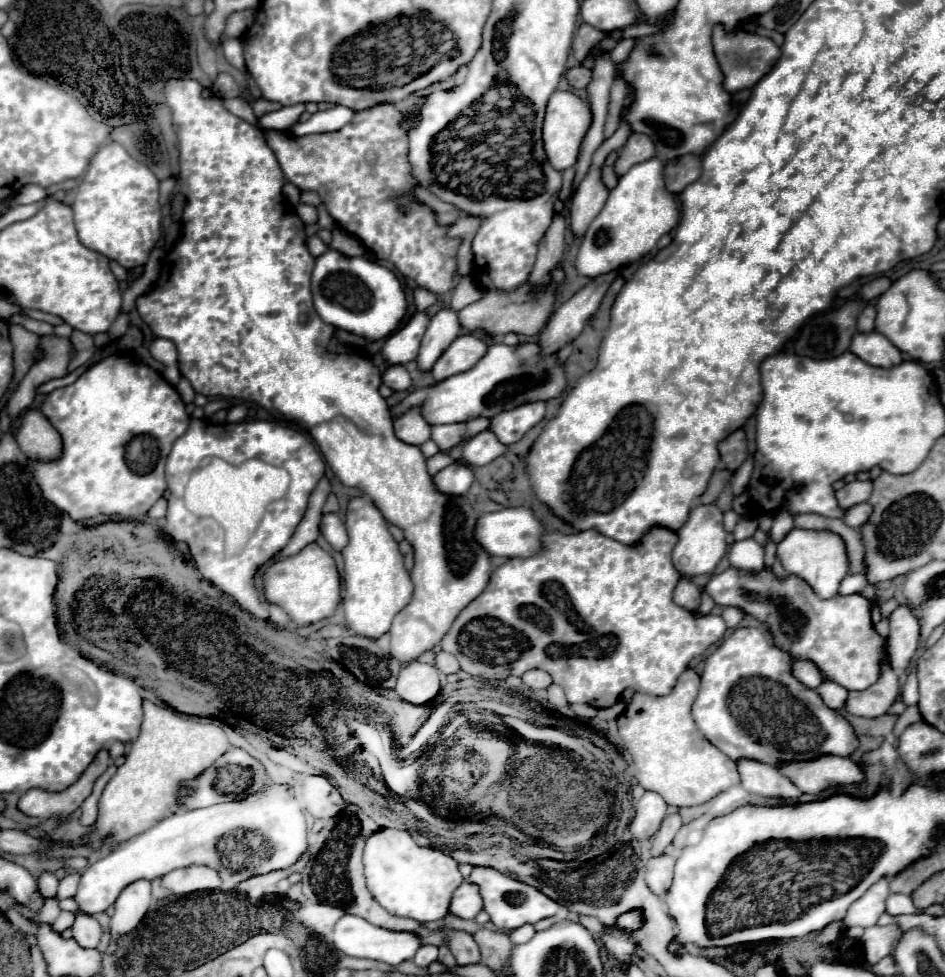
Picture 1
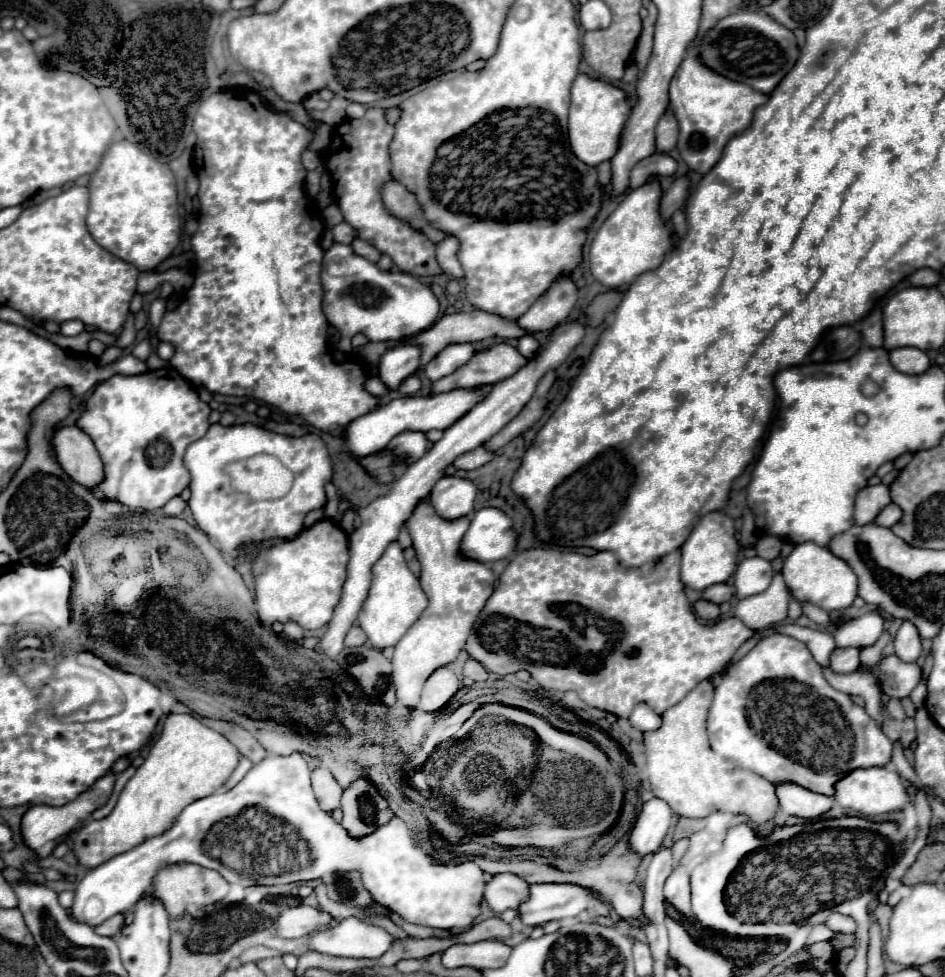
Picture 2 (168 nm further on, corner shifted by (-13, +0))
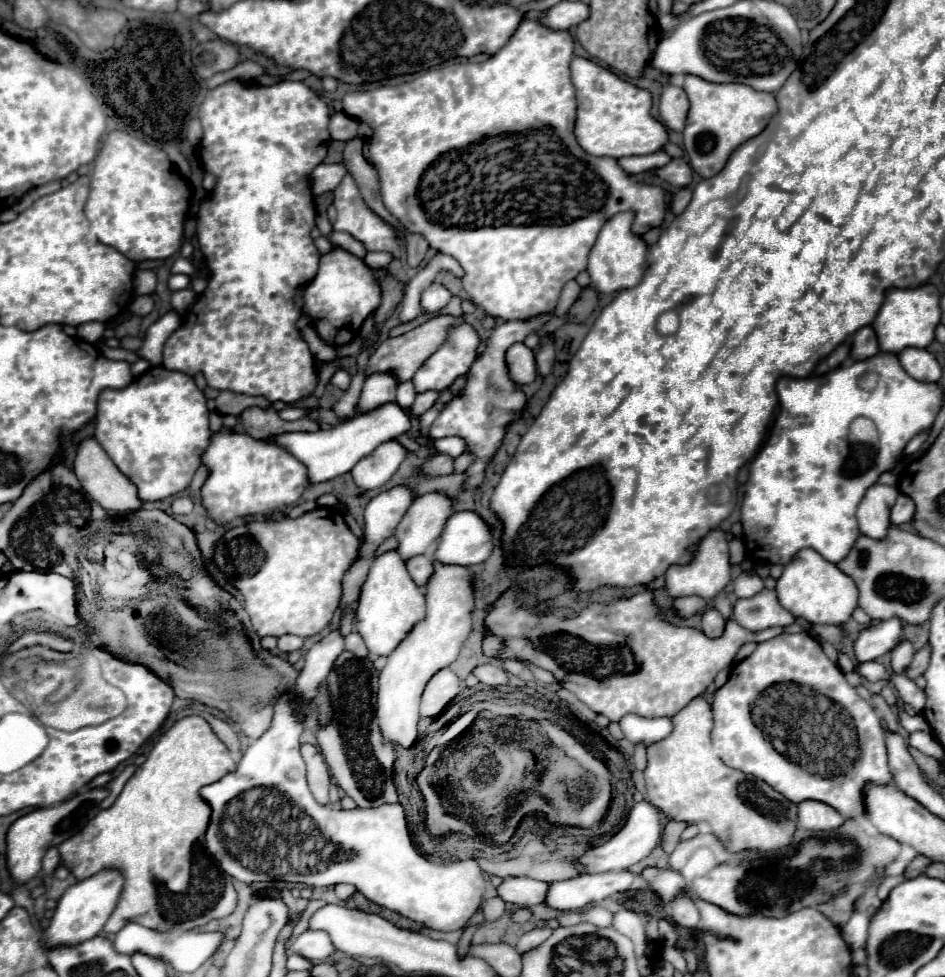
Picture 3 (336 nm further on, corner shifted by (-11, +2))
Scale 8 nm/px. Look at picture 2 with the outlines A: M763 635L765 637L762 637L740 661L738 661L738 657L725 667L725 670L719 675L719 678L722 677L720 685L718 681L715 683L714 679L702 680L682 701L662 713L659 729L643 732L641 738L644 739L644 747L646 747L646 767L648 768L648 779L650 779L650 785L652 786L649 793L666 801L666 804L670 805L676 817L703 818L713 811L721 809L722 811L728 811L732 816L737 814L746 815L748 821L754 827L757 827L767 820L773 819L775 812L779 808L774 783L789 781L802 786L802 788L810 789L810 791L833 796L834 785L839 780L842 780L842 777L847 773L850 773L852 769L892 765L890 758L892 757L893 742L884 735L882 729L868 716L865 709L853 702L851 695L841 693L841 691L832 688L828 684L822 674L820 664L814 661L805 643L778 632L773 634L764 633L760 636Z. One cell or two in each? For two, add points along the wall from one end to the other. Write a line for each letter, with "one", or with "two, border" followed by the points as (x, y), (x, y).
A: two, border (716, 683), (706, 716), (706, 734), (709, 745), (718, 755), (752, 770), (772, 784)

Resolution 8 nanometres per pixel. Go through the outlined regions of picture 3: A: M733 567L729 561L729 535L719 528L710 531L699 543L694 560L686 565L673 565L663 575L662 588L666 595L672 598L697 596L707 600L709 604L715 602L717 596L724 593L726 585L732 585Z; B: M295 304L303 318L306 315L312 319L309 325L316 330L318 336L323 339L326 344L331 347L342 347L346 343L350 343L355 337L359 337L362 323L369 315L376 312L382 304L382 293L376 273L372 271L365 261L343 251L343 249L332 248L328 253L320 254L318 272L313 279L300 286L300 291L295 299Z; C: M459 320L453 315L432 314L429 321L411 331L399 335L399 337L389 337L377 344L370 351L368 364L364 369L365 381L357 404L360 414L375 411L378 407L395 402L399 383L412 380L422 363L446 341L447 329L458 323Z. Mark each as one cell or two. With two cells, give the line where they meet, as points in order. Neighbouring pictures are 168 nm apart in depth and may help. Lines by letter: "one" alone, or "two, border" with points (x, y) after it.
A: one
B: one
C: two, border (365, 376), (374, 372), (389, 372), (399, 382)

